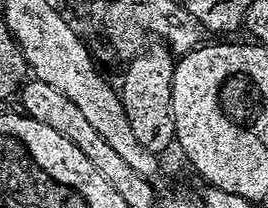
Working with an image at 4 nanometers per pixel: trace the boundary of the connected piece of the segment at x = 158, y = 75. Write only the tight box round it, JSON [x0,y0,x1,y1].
[120,42,176,154]

